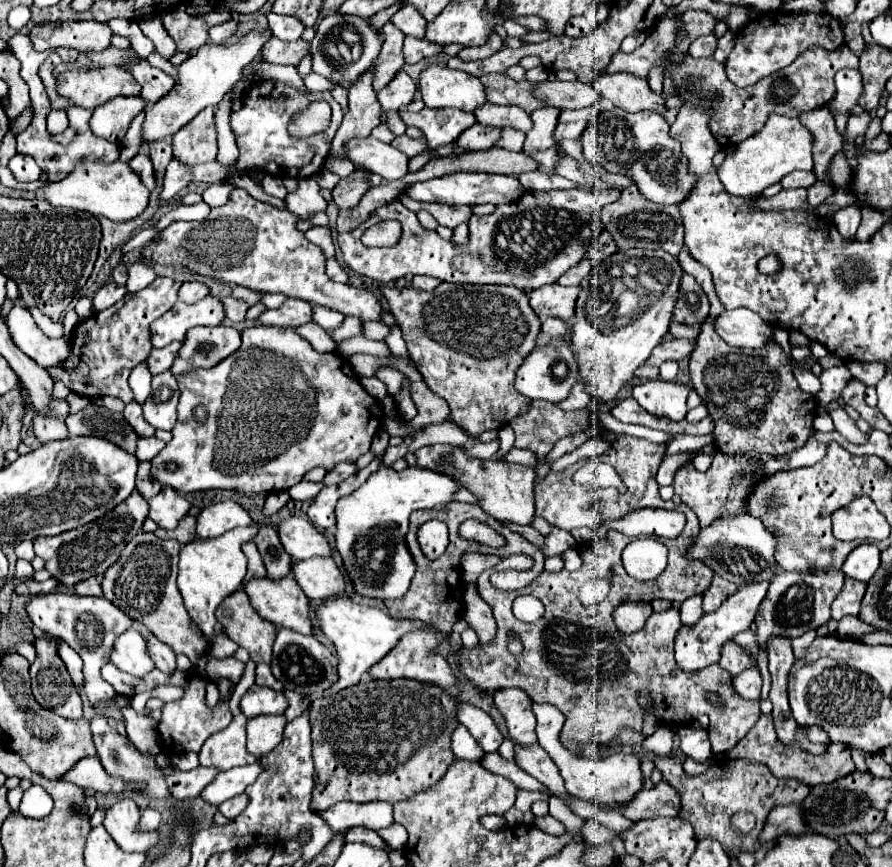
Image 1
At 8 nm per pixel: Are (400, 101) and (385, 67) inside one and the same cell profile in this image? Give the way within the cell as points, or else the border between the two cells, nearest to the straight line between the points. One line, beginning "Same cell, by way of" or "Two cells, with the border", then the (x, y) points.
Two cells, with the border (376, 92), (381, 91), (402, 70)

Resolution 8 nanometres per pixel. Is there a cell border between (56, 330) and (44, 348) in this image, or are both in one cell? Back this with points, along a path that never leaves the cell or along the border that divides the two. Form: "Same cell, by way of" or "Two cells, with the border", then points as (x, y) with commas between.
Two cells, with the border (17, 303), (29, 311), (37, 327), (48, 337), (56, 339), (64, 336)

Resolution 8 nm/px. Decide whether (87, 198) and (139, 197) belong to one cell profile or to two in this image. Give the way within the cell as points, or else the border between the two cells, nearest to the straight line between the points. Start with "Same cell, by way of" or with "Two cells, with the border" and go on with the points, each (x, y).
Same cell, by way of (113, 193)

